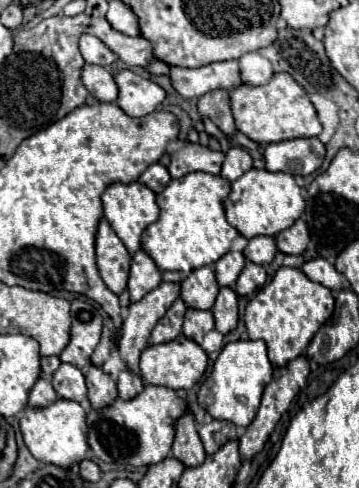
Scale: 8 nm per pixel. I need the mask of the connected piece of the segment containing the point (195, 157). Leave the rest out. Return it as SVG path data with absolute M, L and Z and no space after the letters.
M187 141L187 143L183 143L183 147L179 151L175 151L171 155L169 173L173 179L183 177L191 171L205 171L205 173L219 175L223 159L225 159L223 151L213 151L201 143Z

